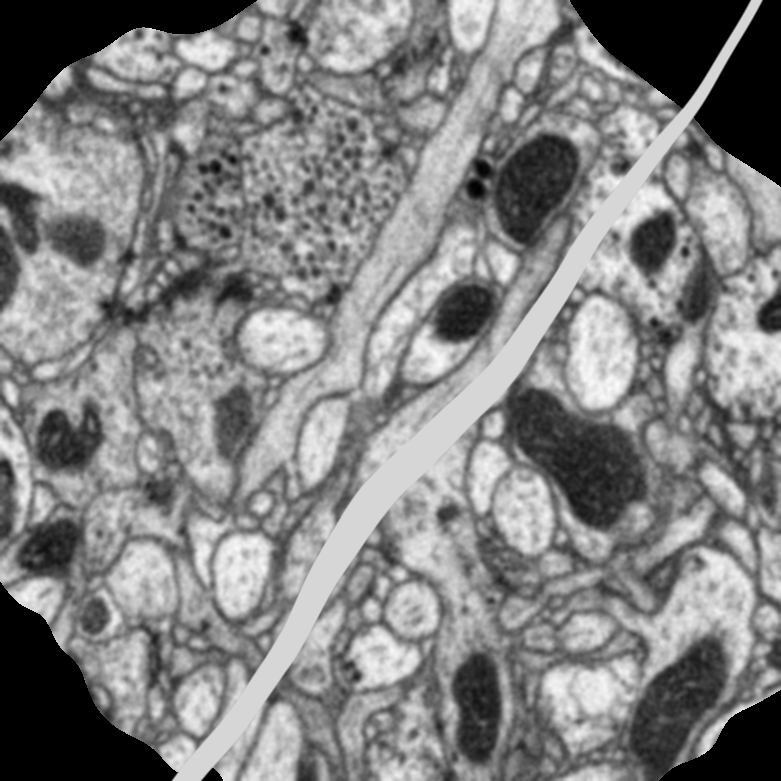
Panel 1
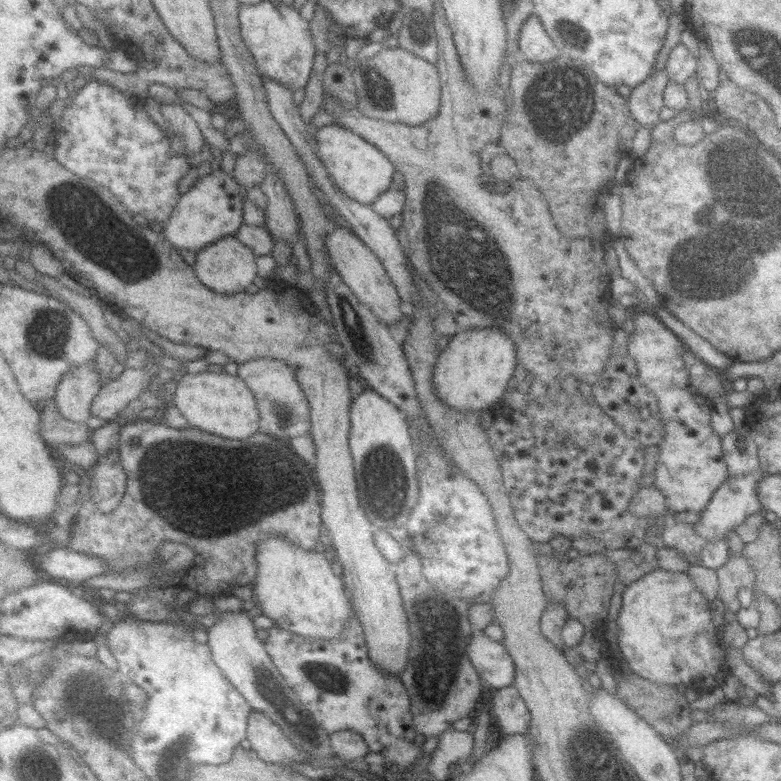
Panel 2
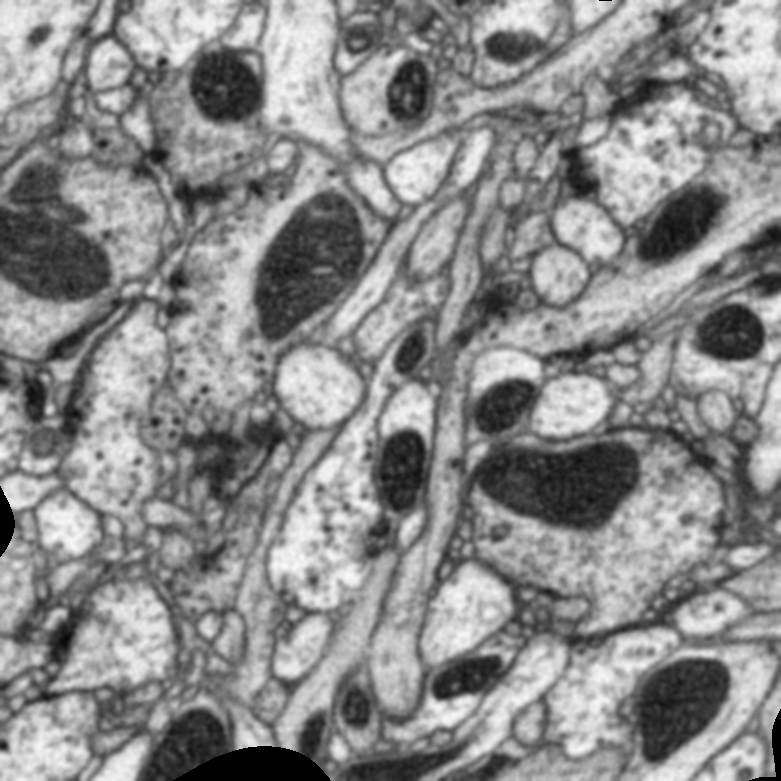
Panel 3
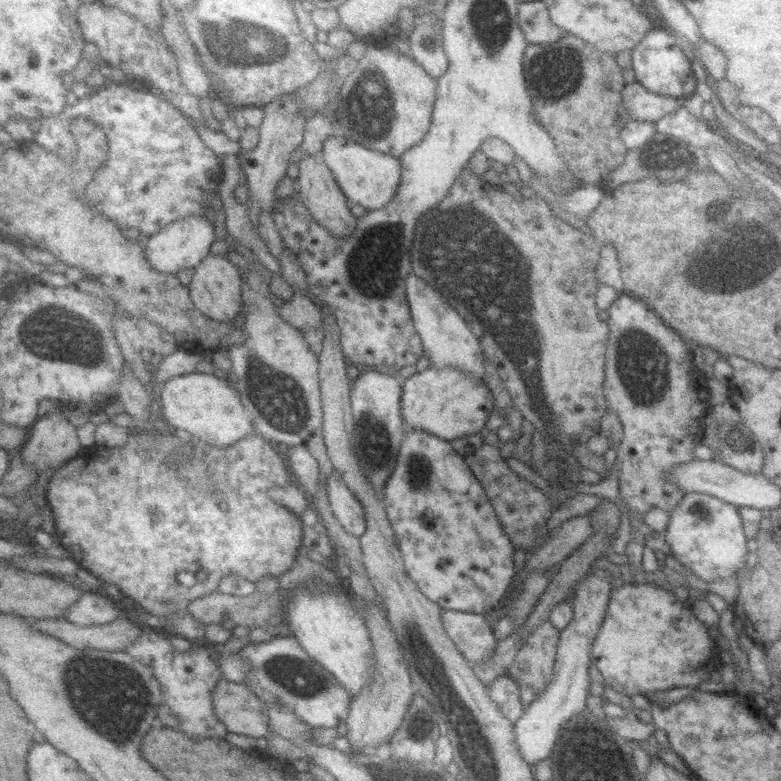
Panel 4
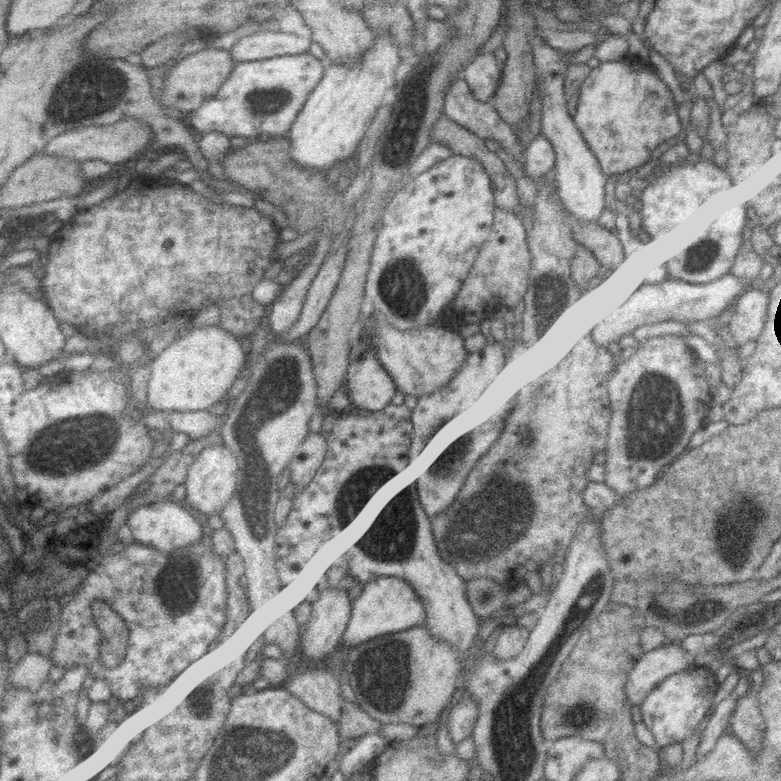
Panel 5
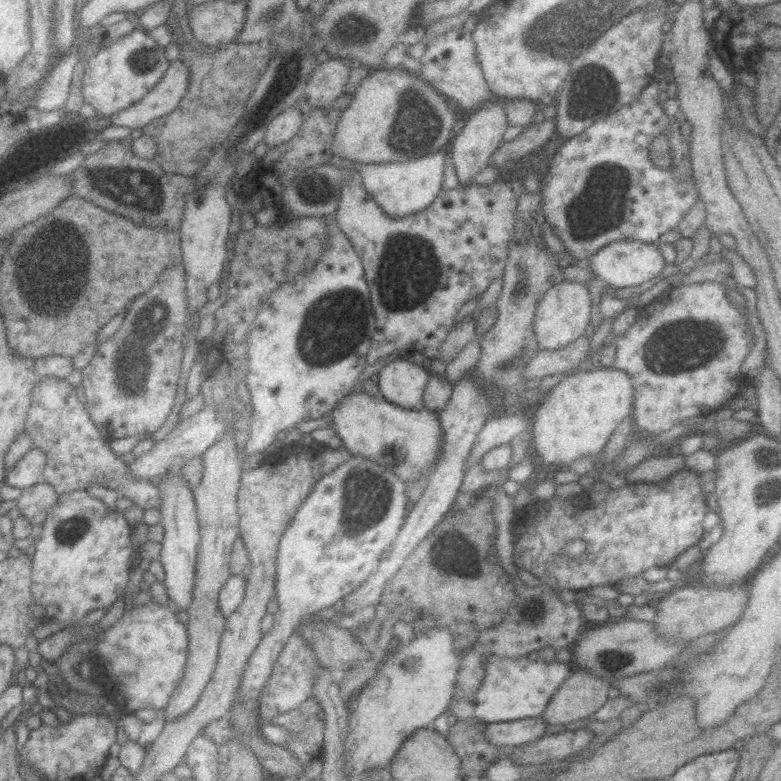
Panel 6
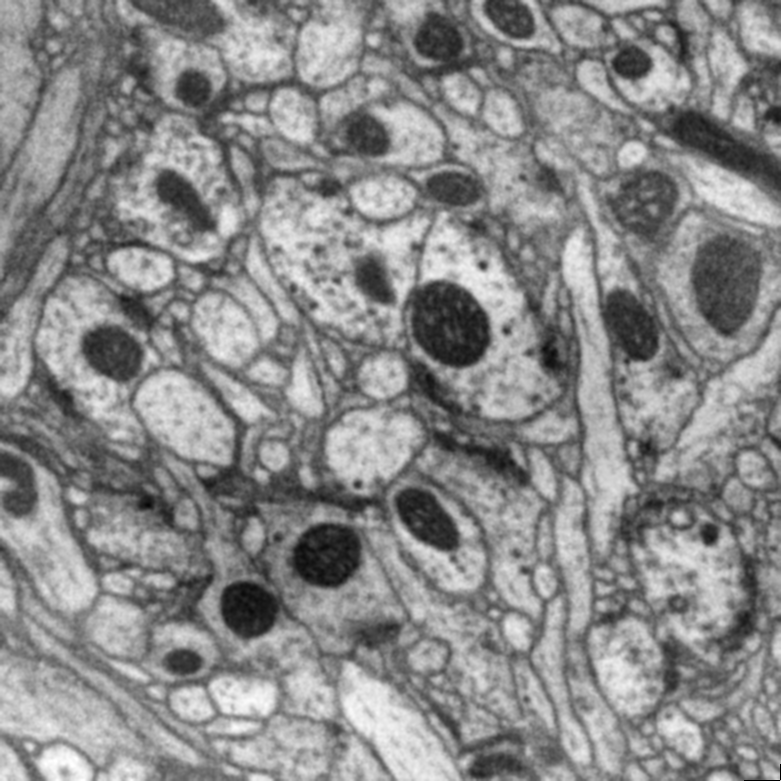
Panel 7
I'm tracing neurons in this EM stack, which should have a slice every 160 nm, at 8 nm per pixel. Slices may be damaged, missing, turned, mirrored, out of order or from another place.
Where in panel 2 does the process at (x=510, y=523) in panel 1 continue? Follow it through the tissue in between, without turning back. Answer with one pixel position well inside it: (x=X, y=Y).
(x=221, y=404)

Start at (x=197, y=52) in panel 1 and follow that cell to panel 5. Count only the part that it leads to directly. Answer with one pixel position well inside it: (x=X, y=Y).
(x=686, y=208)

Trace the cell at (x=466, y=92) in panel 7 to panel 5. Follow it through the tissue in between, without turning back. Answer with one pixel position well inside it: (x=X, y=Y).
(x=461, y=719)

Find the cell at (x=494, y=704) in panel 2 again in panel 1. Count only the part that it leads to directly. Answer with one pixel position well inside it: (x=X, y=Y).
(x=528, y=79)

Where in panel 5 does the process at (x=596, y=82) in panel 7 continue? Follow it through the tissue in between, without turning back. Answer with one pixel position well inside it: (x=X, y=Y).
(x=658, y=663)

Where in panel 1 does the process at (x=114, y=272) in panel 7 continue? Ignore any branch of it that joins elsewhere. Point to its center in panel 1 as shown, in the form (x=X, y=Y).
(x=375, y=659)

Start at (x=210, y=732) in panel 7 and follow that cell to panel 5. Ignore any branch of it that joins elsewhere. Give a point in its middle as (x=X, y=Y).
(x=258, y=46)

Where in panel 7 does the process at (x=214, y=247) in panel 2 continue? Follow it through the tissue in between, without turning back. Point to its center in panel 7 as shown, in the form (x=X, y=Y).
(x=223, y=330)

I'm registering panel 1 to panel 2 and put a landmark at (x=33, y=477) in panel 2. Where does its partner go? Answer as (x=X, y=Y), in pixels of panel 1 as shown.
(x=704, y=602)

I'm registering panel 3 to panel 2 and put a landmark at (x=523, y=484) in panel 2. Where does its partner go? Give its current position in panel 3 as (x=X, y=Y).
(x=257, y=484)

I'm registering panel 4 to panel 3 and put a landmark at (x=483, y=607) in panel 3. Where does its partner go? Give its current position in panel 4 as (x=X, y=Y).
(x=297, y=607)

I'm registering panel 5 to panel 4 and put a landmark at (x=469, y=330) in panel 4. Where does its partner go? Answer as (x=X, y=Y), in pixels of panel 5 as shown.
(x=475, y=453)

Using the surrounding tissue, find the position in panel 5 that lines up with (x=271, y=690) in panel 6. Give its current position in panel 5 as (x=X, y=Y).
(x=490, y=81)

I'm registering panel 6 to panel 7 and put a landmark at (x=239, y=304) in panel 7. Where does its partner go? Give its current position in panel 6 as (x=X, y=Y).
(x=541, y=304)

